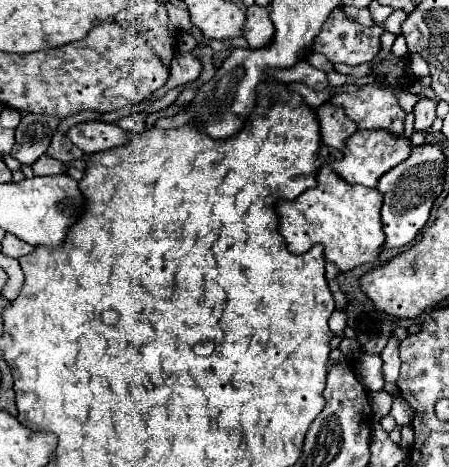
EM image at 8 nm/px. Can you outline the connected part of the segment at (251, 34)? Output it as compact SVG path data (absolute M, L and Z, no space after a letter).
M261 6L247 8L247 22L243 24L243 38L249 42L251 48L265 48L273 40L275 26L269 18L269 10Z

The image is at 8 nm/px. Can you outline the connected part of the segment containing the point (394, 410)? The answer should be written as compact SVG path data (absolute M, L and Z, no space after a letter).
M397 396L393 402L390 415L393 416L398 425L404 426L412 422L413 409L405 399Z

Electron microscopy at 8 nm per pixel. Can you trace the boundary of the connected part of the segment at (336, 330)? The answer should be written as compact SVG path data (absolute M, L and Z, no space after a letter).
M335 310L331 314L331 320L329 320L329 328L335 336L343 338L343 328L345 328L345 322L347 322L347 314L343 310Z

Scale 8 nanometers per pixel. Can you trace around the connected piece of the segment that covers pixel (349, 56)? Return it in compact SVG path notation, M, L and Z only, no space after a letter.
M337 8L313 40L311 50L327 56L333 64L357 66L377 56L381 50L381 34L381 26L365 28L349 20L343 10Z

